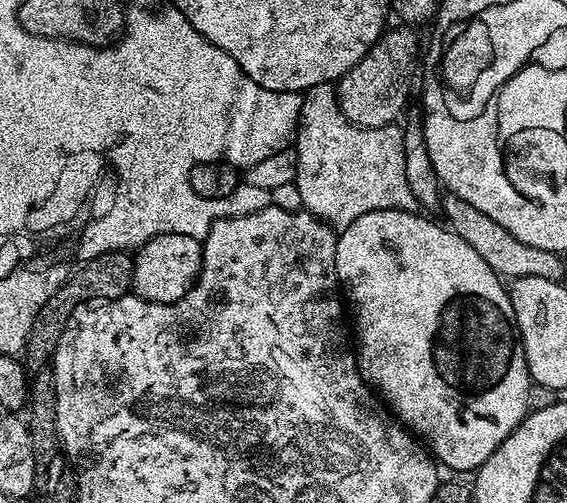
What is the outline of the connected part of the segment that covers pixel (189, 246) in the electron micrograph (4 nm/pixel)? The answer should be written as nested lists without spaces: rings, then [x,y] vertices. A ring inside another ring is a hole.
[[[184,230],[179,233],[163,233],[151,237],[142,247],[136,248],[133,255],[133,282],[131,284],[132,294],[146,299],[149,303],[174,303],[179,301],[186,293],[193,288],[197,280],[197,274],[201,271],[201,249],[203,243],[196,234],[186,233]]]

